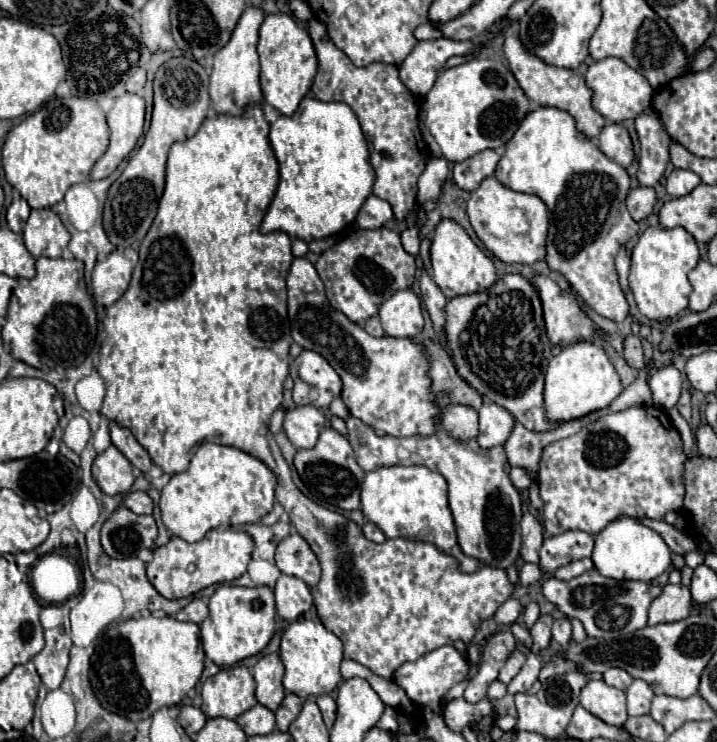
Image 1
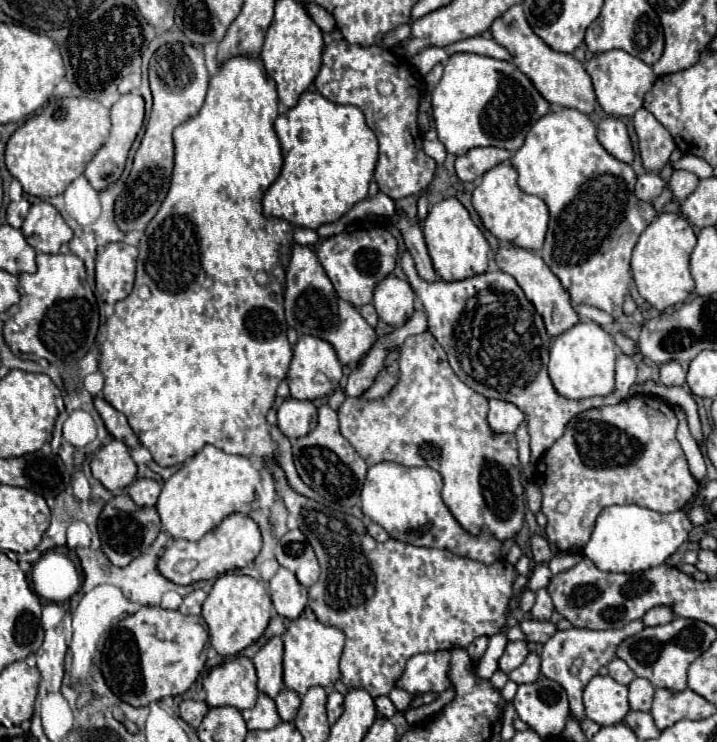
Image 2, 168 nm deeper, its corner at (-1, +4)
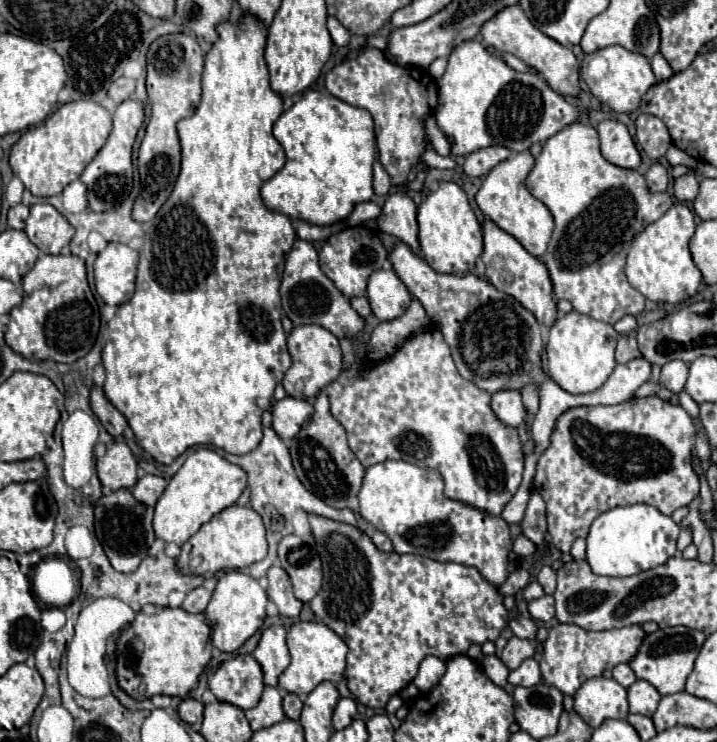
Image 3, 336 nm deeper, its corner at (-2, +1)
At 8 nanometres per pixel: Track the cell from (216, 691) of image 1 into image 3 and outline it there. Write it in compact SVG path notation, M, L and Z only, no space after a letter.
M238 655L224 661L214 675L210 675L208 687L218 701L232 703L246 711L256 707L262 695L262 669L252 655Z

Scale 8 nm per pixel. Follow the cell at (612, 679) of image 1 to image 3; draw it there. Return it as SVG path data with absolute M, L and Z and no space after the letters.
M628 663L616 665L614 671L612 671L612 677L614 677L622 687L630 687L630 685L636 681L636 675L634 675L634 671L628 667Z

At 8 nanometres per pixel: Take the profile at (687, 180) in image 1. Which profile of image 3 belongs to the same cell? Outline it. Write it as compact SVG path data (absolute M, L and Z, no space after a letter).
M686 173L678 179L674 179L674 197L682 203L690 203L698 195L698 177L696 173Z

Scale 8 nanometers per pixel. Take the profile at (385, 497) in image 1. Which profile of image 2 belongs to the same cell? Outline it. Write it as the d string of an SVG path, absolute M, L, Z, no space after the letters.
M379 462L367 470L367 478L361 490L361 510L399 542L411 546L445 548L457 556L465 556L483 564L495 564L501 560L503 542L491 534L471 536L467 530L463 530L463 526L445 506L441 488L441 474L433 468L407 468L395 462Z

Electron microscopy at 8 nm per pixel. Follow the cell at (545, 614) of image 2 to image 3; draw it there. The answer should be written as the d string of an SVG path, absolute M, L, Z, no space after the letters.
M544 595L540 599L530 601L528 611L530 611L532 619L536 619L536 621L550 621L554 617L554 597Z

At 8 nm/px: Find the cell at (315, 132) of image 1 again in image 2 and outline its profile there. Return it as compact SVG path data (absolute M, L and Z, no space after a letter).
M303 92L299 102L275 120L275 132L283 150L283 170L279 178L267 188L263 196L263 214L283 218L293 226L305 226L317 230L323 224L337 222L347 214L357 202L367 196L369 182L373 180L373 170L377 164L377 138L367 126L363 112L351 104L329 102L319 92Z

